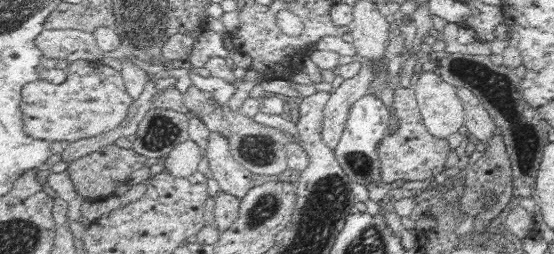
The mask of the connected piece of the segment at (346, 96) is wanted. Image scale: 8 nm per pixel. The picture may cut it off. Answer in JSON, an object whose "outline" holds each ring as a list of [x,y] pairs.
{"outline":[[[372,60],[362,61],[362,67],[357,75],[345,79],[332,91],[322,119],[321,138],[330,149],[335,150],[342,137],[350,108],[368,94],[368,87],[374,79]]]}

